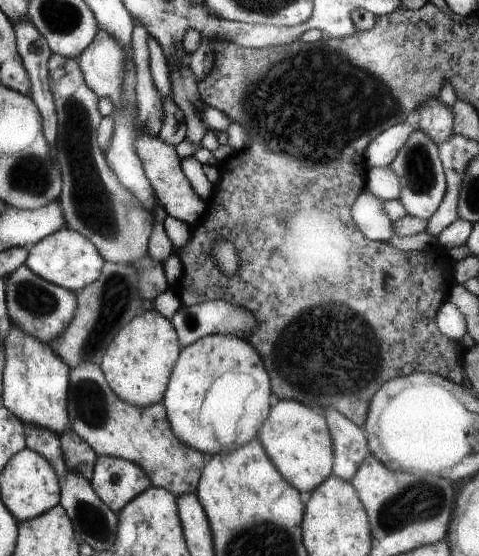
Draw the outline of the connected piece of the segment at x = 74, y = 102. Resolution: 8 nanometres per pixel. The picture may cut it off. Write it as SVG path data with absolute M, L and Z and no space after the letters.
M53 53L47 67L58 116L56 157L63 179L59 200L66 221L64 228L78 231L90 239L106 262L132 265L147 254L154 219L136 203L134 193L122 187L107 164L96 141L103 118L98 110L99 97L84 81L77 59Z

